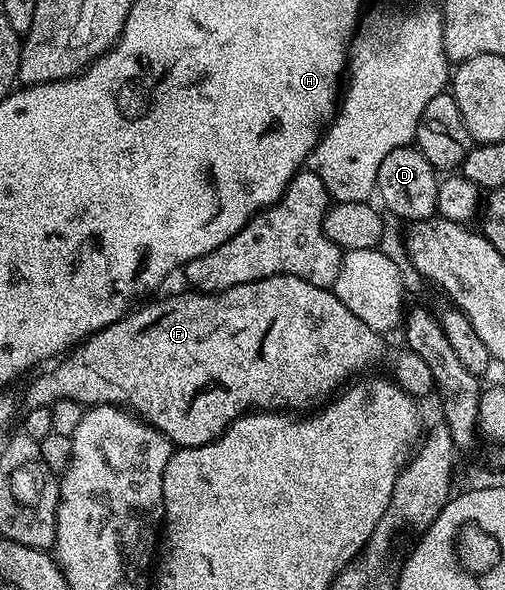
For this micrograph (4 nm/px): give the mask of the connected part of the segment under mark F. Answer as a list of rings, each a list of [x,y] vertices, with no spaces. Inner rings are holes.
[[[273,275],[260,281],[236,285],[232,289],[213,293],[191,290],[189,294],[170,295],[167,299],[156,300],[155,303],[143,302],[142,308],[139,306],[137,309],[131,310],[130,314],[120,321],[116,321],[112,325],[94,332],[90,338],[82,340],[65,358],[58,361],[63,361],[63,363],[55,362],[53,364],[55,367],[51,371],[46,371],[31,381],[30,388],[26,391],[25,406],[29,409],[49,408],[56,401],[71,399],[87,408],[99,407],[100,405],[121,407],[137,415],[144,422],[153,425],[160,433],[164,433],[164,437],[168,437],[175,448],[199,447],[205,443],[210,443],[213,439],[220,438],[240,416],[247,414],[251,409],[279,413],[305,412],[307,409],[329,400],[343,384],[353,380],[359,373],[365,372],[362,371],[365,367],[370,367],[382,359],[383,336],[368,325],[364,325],[364,321],[360,321],[360,317],[356,317],[356,313],[352,313],[352,309],[348,309],[348,305],[344,305],[344,301],[340,301],[340,297],[336,297],[331,288],[317,287],[300,277]]]

